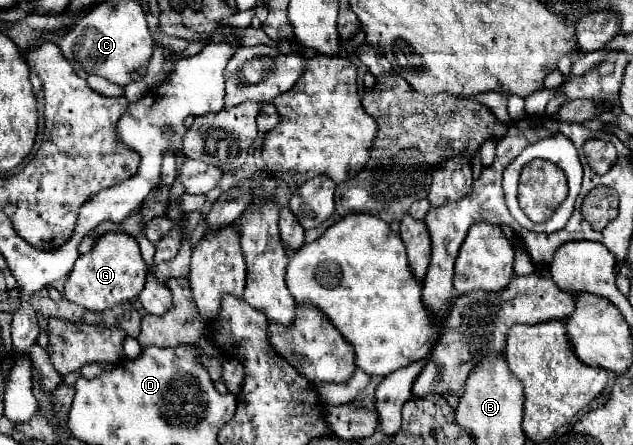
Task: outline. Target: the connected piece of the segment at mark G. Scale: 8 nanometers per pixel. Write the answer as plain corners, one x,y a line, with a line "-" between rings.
109,232
97,240
95,248
89,254
77,258
75,268
67,274
63,296
69,302
85,306
91,312
101,312
135,298
139,290
143,290
145,278
147,266
141,258
139,244
127,234

